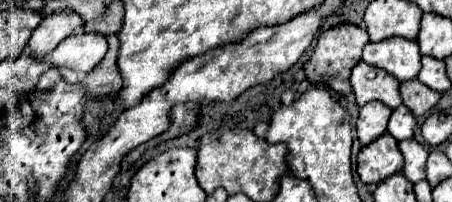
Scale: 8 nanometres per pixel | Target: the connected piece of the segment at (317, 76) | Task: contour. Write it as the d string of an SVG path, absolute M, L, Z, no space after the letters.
M338 24L326 32L320 34L318 38L318 44L316 44L316 50L314 54L310 56L310 60L304 64L304 72L306 72L306 78L314 84L314 86L324 86L324 88L330 88L342 96L350 94L352 92L352 86L350 86L350 72L352 68L360 62L362 58L362 48L364 44L368 44L368 32L354 26L354 24Z

